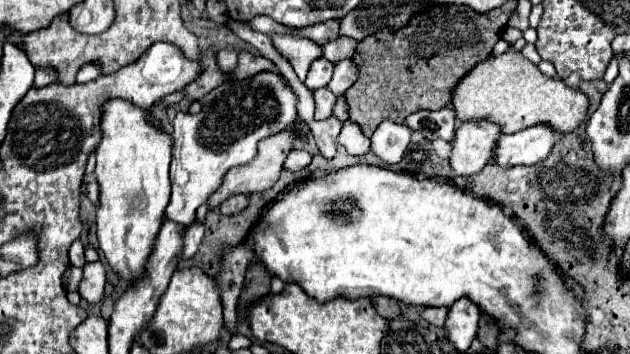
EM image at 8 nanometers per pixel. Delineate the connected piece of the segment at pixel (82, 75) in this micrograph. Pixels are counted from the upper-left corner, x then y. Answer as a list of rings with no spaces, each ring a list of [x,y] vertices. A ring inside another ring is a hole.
[[[87,63],[87,65],[83,65],[83,67],[79,69],[79,73],[77,73],[77,83],[87,83],[87,81],[93,81],[93,79],[97,79],[97,77],[101,77],[101,67],[99,67],[97,63]]]

